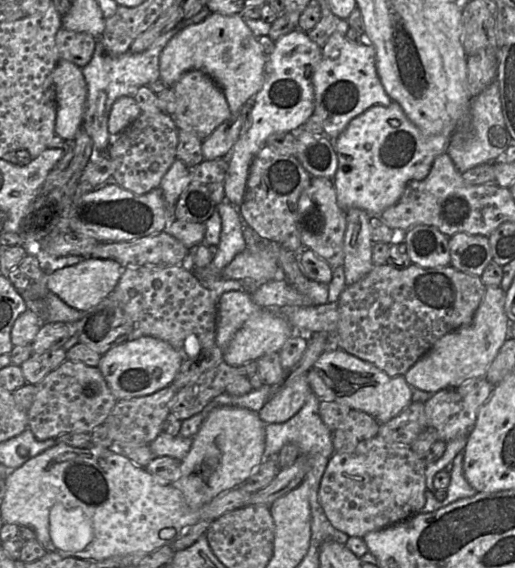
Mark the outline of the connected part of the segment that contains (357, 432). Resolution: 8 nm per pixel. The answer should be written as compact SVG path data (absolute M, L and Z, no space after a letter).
M351 409L341 423L332 432L332 443L335 452L347 452L358 443L378 435L380 423L371 415Z

